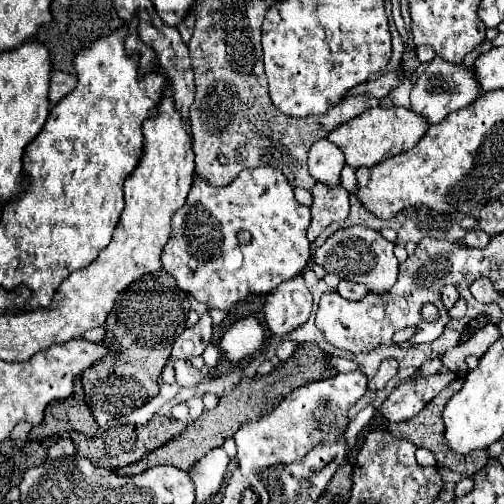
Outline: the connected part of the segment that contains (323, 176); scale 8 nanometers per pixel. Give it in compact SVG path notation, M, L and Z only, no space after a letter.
M328 139L316 141L308 151L308 173L316 183L340 185L340 171L344 167L342 151Z

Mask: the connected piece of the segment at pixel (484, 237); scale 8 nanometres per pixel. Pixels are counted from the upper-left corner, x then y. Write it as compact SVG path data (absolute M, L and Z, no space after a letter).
M470 229L470 231L466 233L466 237L464 237L464 243L466 243L468 247L484 247L488 241L490 241L488 233L484 233L484 231L480 231L480 229Z

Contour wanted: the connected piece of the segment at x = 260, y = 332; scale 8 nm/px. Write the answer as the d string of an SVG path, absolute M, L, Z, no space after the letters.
M247 317L229 328L220 340L224 359L230 363L240 363L258 353L264 345L264 330L254 317Z

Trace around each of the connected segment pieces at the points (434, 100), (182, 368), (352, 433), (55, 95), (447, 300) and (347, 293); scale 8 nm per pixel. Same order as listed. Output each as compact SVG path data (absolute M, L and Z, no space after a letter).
M434 57L428 63L428 67L424 69L424 73L418 77L418 83L412 89L412 95L410 95L412 107L410 109L416 115L424 117L428 125L432 125L432 123L444 121L452 111L464 109L478 95L480 95L480 89L478 89L478 83L474 79L472 69L462 67L462 65L452 65L452 63L444 61L442 57Z
M174 361L174 371L176 371L176 383L180 387L196 387L200 383L210 381L210 377L202 375L200 371L196 371L190 361Z
M368 405L361 410L353 420L350 421L344 434L348 443L347 453L352 450L356 443L357 435L370 422L375 412L375 407L373 405Z
M52 73L52 77L50 77L50 91L48 91L50 103L56 105L74 87L76 87L76 77L74 75L70 75L70 73Z
M446 285L444 289L442 289L442 303L444 303L444 307L446 309L450 309L456 301L458 301L458 289L454 287L454 285Z
M340 281L340 285L338 285L338 293L340 293L344 299L358 301L358 299L362 299L362 297L368 293L368 289L366 289L364 285L360 285L360 283L348 283L348 281Z

